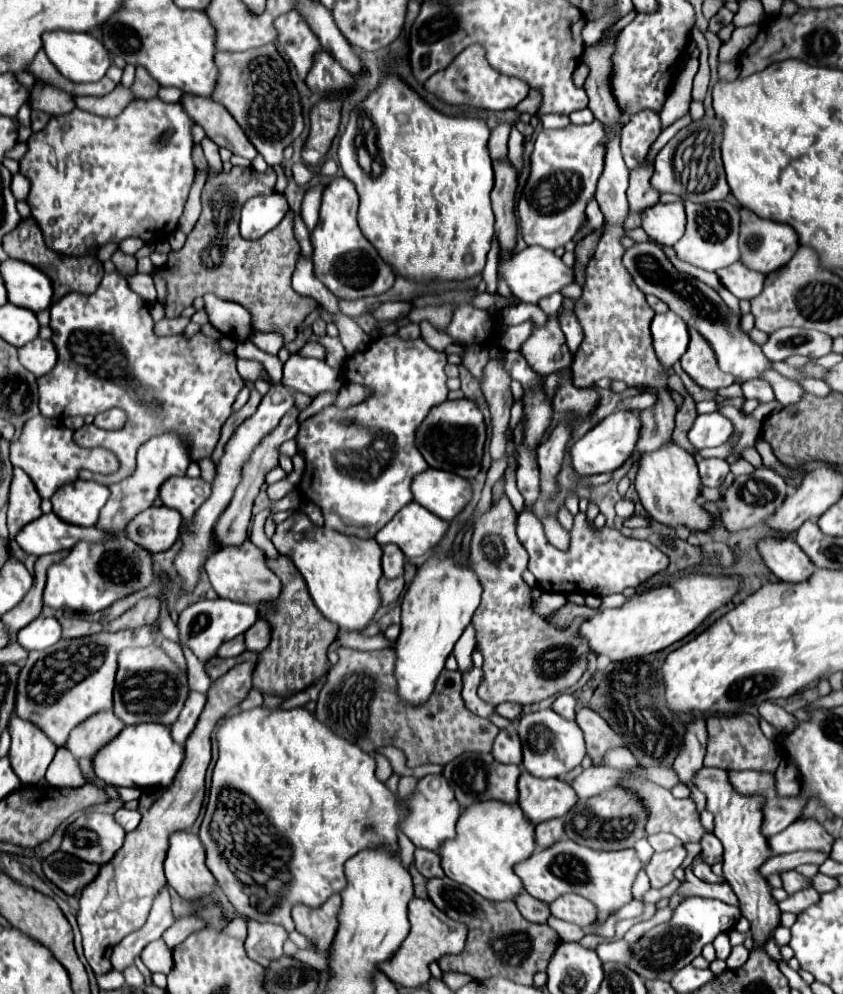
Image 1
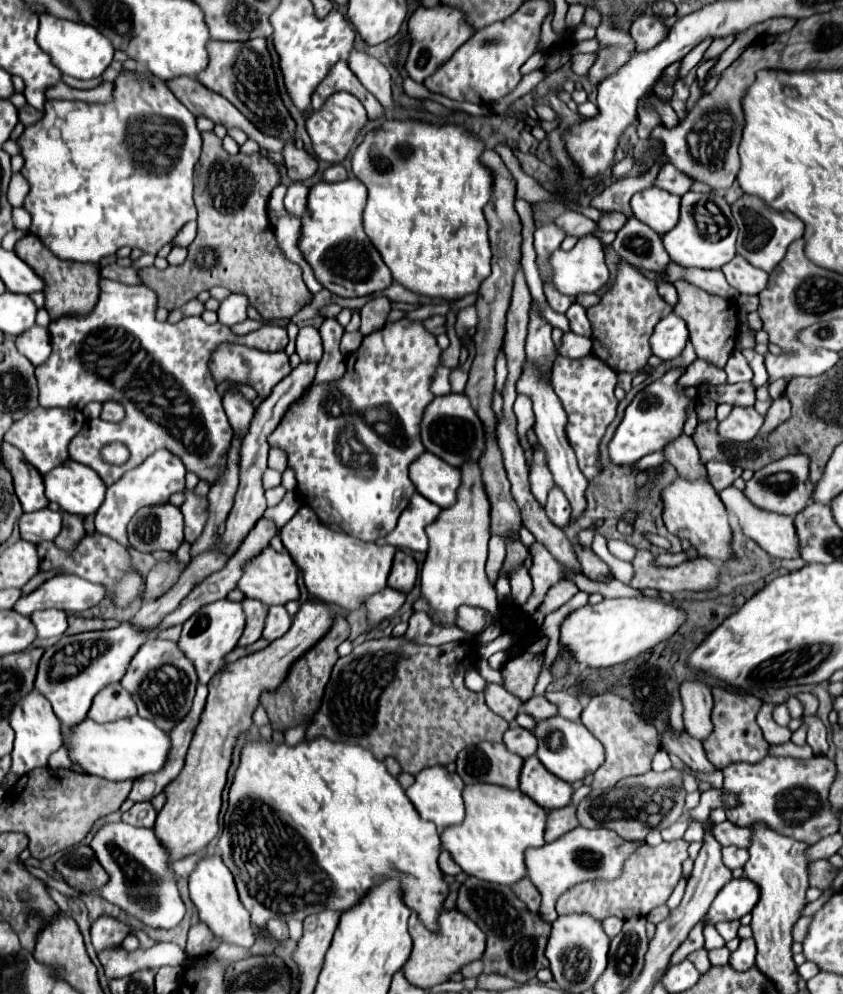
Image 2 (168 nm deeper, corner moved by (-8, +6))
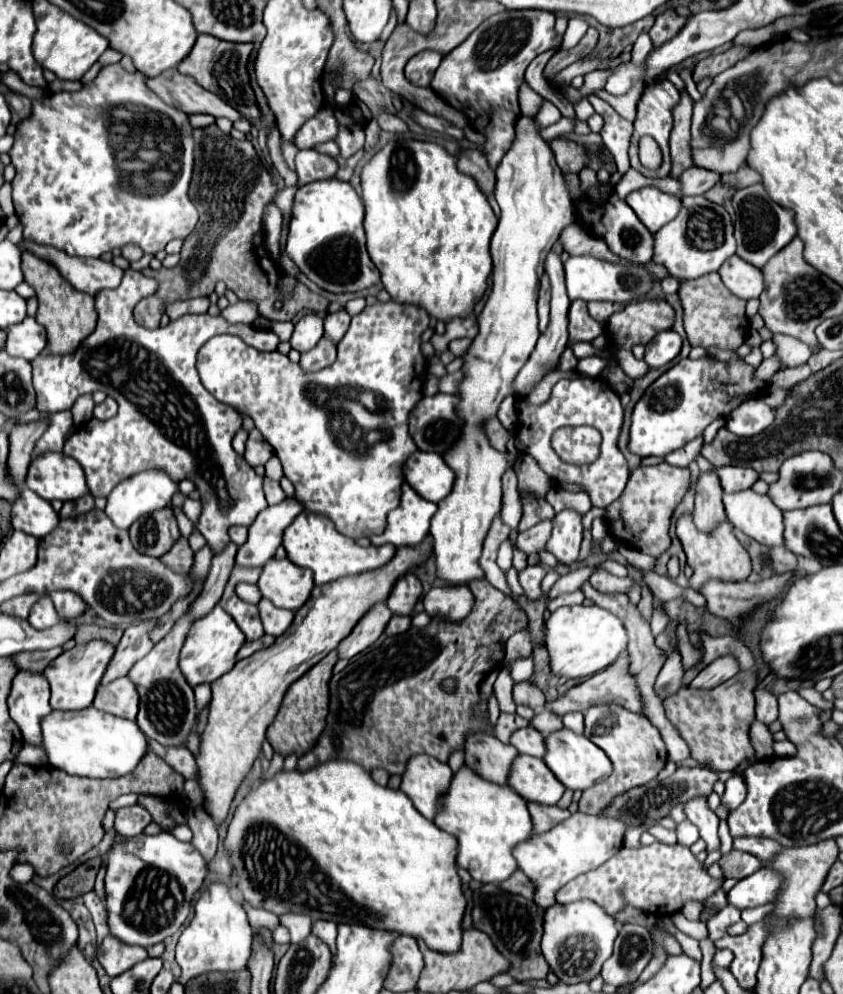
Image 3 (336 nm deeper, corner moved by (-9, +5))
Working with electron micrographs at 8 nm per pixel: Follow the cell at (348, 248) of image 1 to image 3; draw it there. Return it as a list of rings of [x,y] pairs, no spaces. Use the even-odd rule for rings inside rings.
[[[335,177],[297,189],[287,233],[287,253],[303,275],[329,293],[355,293],[381,281],[381,273],[365,249],[363,201],[351,183]]]

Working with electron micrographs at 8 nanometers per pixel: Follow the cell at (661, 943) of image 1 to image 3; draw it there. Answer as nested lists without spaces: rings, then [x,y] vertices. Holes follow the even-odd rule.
[[[759,869],[753,875],[737,881],[737,885],[727,893],[727,901],[737,909],[749,909],[771,903],[773,893],[777,893],[777,873]]]

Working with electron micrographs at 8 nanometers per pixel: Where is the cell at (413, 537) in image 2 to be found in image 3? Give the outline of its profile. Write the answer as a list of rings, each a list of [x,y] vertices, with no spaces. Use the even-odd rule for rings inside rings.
[[[407,483],[403,485],[401,505],[387,517],[387,529],[381,535],[373,535],[373,545],[391,543],[395,547],[415,547],[429,535],[429,519],[437,511],[437,505],[425,501]]]

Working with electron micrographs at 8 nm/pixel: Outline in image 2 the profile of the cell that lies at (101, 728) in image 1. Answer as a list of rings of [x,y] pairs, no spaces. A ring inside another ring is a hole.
[[[116,682],[108,684],[108,688],[100,690],[94,696],[92,708],[88,712],[88,718],[96,722],[114,722],[122,718],[130,718],[136,714],[136,704],[128,692]]]

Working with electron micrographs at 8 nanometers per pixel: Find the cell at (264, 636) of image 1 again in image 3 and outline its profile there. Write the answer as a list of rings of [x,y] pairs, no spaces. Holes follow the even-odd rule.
[[[267,599],[259,601],[259,615],[261,615],[261,621],[263,621],[265,633],[273,635],[273,637],[283,635],[293,621],[293,611],[273,607],[271,601],[267,601]]]

